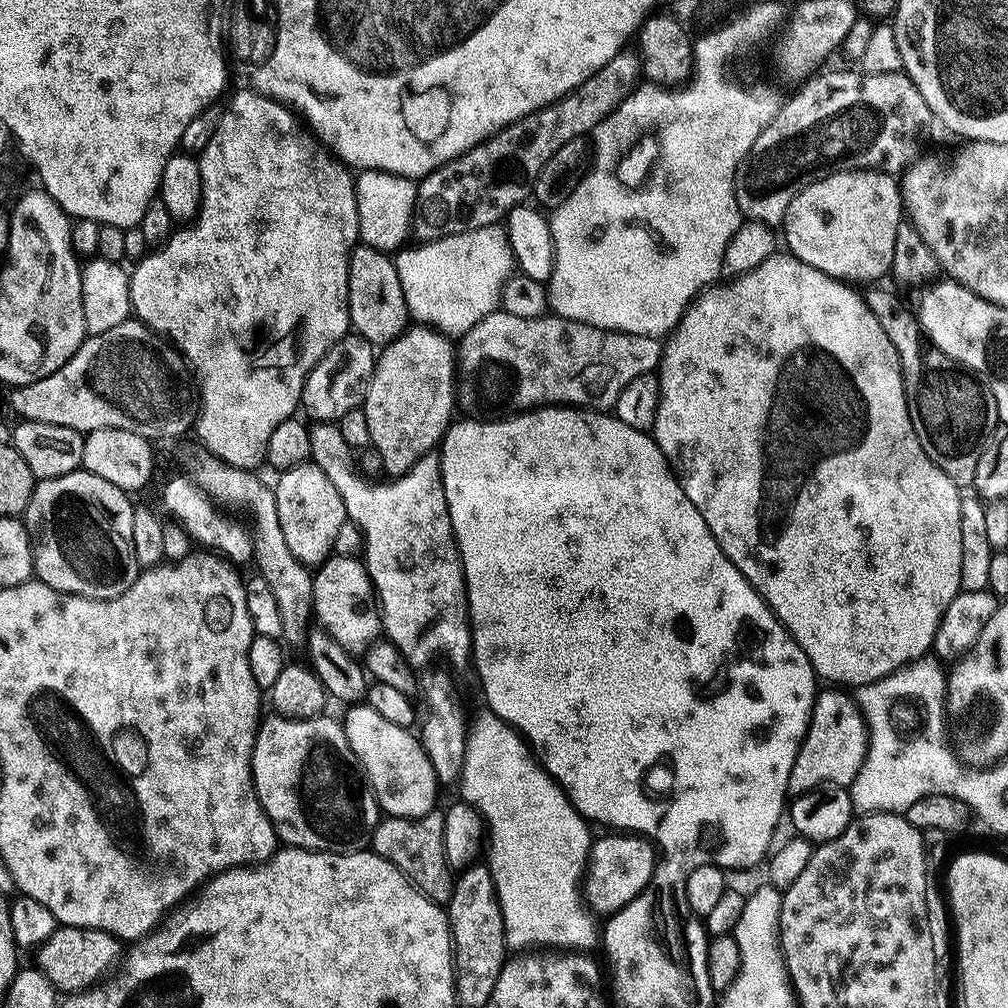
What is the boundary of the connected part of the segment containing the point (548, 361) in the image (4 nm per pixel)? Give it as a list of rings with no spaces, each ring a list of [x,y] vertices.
[[[495,310],[482,318],[478,334],[488,334],[492,354],[508,360],[508,370],[522,372],[530,378],[530,407],[571,406],[585,410],[615,409],[618,394],[638,374],[656,372],[660,367],[662,344],[655,336],[639,336],[629,332],[608,332],[577,320],[545,314],[539,320],[518,318],[503,310]]]

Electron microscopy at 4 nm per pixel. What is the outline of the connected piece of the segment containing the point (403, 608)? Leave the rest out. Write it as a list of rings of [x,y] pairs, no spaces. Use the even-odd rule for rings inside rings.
[[[439,451],[427,452],[404,476],[397,476],[392,484],[384,484],[375,490],[374,498],[380,503],[370,508],[352,508],[347,519],[357,524],[363,533],[362,559],[368,576],[376,590],[382,609],[382,632],[403,650],[412,649],[416,640],[428,629],[437,614],[449,605],[455,605],[464,592],[464,573],[456,535],[450,522],[450,510],[446,502],[444,474],[440,469]]]

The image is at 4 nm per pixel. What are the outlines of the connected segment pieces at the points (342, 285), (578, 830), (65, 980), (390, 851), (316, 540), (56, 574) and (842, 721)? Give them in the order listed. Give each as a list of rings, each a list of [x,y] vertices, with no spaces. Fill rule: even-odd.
[[[247,90],[248,92],[240,92],[232,100],[232,105],[223,113],[219,113],[216,129],[210,138],[210,142],[206,142],[206,146],[198,154],[198,163],[200,166],[200,210],[198,219],[191,226],[184,226],[181,230],[173,231],[172,235],[168,237],[164,248],[161,252],[152,251],[145,255],[144,259],[135,265],[136,269],[131,269],[130,279],[128,285],[130,286],[130,298],[132,299],[132,310],[135,319],[139,320],[141,324],[147,326],[153,333],[165,332],[168,336],[173,336],[182,347],[188,351],[188,356],[192,359],[192,364],[196,367],[196,372],[200,375],[200,396],[204,401],[200,404],[200,417],[196,420],[196,432],[199,443],[207,448],[209,452],[214,453],[219,460],[224,460],[230,466],[238,466],[239,468],[247,468],[249,470],[259,469],[259,464],[265,463],[268,455],[268,443],[270,442],[270,434],[274,434],[274,430],[279,426],[283,420],[295,417],[298,409],[302,404],[302,397],[304,394],[304,383],[310,374],[310,370],[321,360],[326,352],[330,350],[330,346],[334,342],[338,342],[350,332],[350,321],[348,319],[348,261],[352,254],[352,249],[357,247],[358,237],[360,234],[360,219],[358,218],[358,208],[356,206],[356,186],[354,183],[354,176],[351,171],[341,161],[333,158],[328,149],[312,135],[311,131],[306,130],[303,123],[298,122],[297,117],[293,115],[289,109],[284,105],[277,103],[276,100],[269,100],[266,96],[261,96],[254,90]]]
[[[491,710],[483,711],[484,712],[478,713],[473,720],[471,717],[470,727],[467,729],[464,769],[460,771],[458,781],[460,794],[458,794],[458,796],[461,801],[464,801],[465,804],[472,805],[476,811],[478,811],[480,816],[486,821],[486,832],[490,840],[492,836],[492,850],[488,854],[489,858],[486,864],[492,873],[492,880],[496,884],[496,897],[500,903],[500,913],[504,919],[504,935],[507,943],[511,945],[511,947],[513,944],[516,950],[525,949],[527,946],[557,946],[570,950],[592,950],[588,948],[594,947],[595,944],[597,947],[598,944],[598,924],[596,928],[595,922],[591,920],[593,917],[586,911],[585,903],[582,901],[582,890],[578,883],[581,881],[582,875],[586,870],[588,853],[592,850],[593,833],[588,833],[587,826],[589,827],[589,825],[586,823],[585,817],[577,812],[576,807],[573,806],[572,801],[569,800],[563,788],[561,788],[555,778],[544,769],[543,764],[541,764],[539,759],[534,755],[528,741],[498,714],[494,714]]]
[[[60,926],[49,934],[43,944],[39,945],[37,952],[40,953],[37,954],[35,963],[38,965],[39,971],[44,973],[44,977],[61,993],[82,992],[85,988],[95,985],[98,978],[105,975],[103,972],[116,959],[116,963],[121,959],[122,948],[120,952],[120,947],[122,944],[117,937],[97,932],[94,928]]]
[[[433,810],[413,820],[388,816],[377,824],[370,845],[371,851],[385,856],[425,898],[441,906],[451,900],[454,887],[454,869],[448,863],[444,845],[444,815],[443,811]]]
[[[313,462],[299,464],[297,468],[279,473],[278,479],[280,481],[274,484],[274,491],[278,522],[282,525],[286,546],[290,546],[290,554],[294,554],[301,564],[320,566],[333,555],[339,528],[346,521],[342,498],[330,479]]]
[[[77,470],[55,476],[49,480],[37,479],[36,488],[22,517],[32,543],[32,566],[35,579],[56,592],[69,592],[72,596],[85,596],[91,600],[118,598],[139,578],[142,565],[136,561],[134,542],[130,534],[133,501],[129,493],[118,486],[98,478],[98,474]]]
[[[821,691],[812,711],[812,723],[808,733],[800,744],[794,766],[790,770],[788,791],[793,797],[800,797],[806,792],[814,792],[825,786],[848,788],[858,774],[868,753],[868,732],[864,725],[864,716],[855,699],[847,691]]]

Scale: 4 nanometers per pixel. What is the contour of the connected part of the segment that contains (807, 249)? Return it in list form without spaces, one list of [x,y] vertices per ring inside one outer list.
[[[857,168],[850,172],[835,172],[821,180],[815,180],[810,186],[806,186],[793,198],[790,206],[784,215],[782,225],[782,240],[788,243],[787,251],[793,256],[797,256],[802,262],[822,270],[826,275],[833,276],[835,280],[845,282],[856,282],[852,280],[880,280],[887,277],[892,270],[892,259],[894,258],[894,242],[898,234],[898,226],[902,222],[902,201],[900,199],[900,186],[895,175],[884,170],[873,170],[871,168]]]

